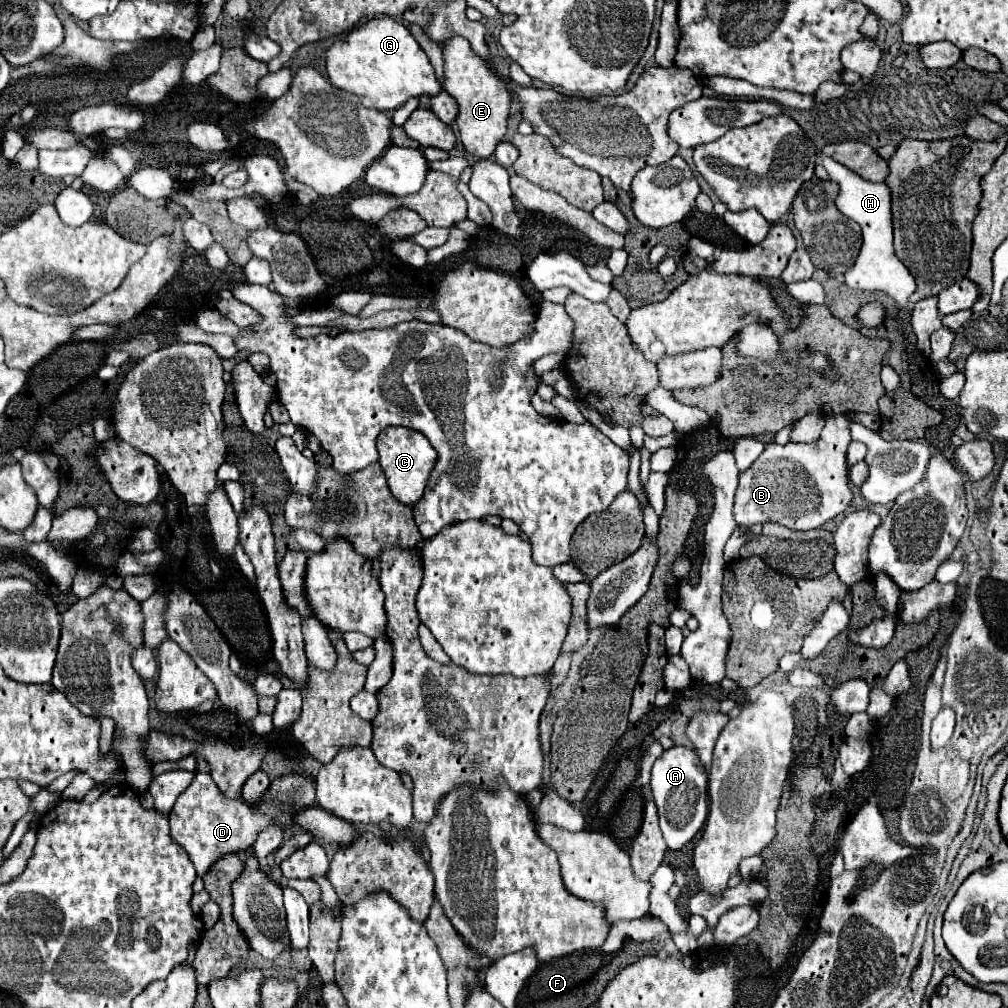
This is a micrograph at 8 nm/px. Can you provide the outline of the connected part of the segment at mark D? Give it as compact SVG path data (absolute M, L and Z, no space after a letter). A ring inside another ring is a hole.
M197 773L193 783L179 795L169 815L171 837L189 853L189 859L193 861L197 875L203 877L209 865L217 861L217 857L223 857L225 853L247 851L255 843L257 833L263 827L267 827L273 821L279 821L281 825L293 823L293 815L303 807L313 805L313 801L315 801L315 783L303 775L285 775L281 779L275 779L271 783L271 789L253 809L245 799L221 797L211 775Z

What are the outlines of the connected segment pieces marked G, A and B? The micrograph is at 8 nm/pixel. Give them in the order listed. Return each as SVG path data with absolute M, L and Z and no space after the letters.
M389 17L365 21L349 35L337 39L325 55L329 81L335 87L355 93L367 109L393 111L411 97L437 95L441 91L425 51L401 23Z
M671 747L657 757L651 769L651 791L659 809L659 825L669 849L681 849L689 843L707 817L707 773L689 747Z
M829 415L819 441L815 443L787 443L783 447L777 443L769 443L765 451L755 459L755 463L739 475L739 487L735 493L735 507L733 507L733 517L737 525L747 527L747 525L769 521L769 523L779 523L783 527L789 527L793 531L811 531L831 521L839 513L843 513L853 499L853 493L849 489L849 479L847 479L847 461L845 461L845 451L849 441L851 435L849 435L847 417Z

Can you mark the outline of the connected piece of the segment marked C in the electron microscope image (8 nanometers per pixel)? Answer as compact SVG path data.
M389 427L381 433L381 437L377 441L377 449L381 455L379 465L385 473L387 487L393 493L393 497L405 505L413 505L415 501L419 501L423 497L429 473L435 465L435 451L429 445L429 441L425 441L425 437L413 429Z

